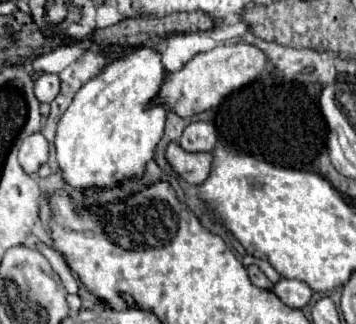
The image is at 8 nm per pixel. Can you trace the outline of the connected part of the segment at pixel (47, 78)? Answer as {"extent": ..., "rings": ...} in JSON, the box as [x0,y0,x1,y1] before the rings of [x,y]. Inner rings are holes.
{"extent":[36,74,60,104],"rings":[[[38,74],[38,82],[36,82],[36,98],[40,102],[50,104],[60,92],[60,80],[56,74]]]}

